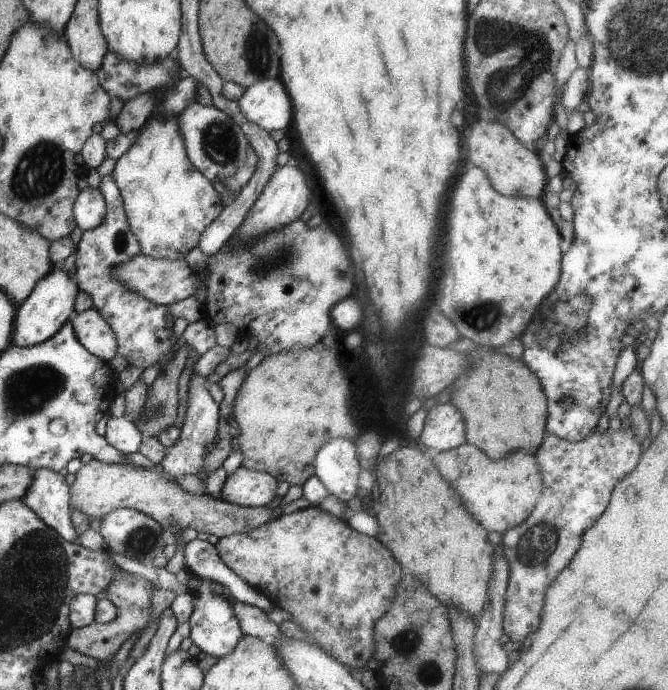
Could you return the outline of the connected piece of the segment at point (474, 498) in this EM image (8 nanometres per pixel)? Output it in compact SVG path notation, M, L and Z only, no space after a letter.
M461 444L453 450L437 453L432 458L439 474L449 482L455 494L461 498L465 510L487 530L501 535L523 522L543 490L541 476L537 472L535 456L527 450L515 450L499 460L489 460L481 450L475 450L469 444Z

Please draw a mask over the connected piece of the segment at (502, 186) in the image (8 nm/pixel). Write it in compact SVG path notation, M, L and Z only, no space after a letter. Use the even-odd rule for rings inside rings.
M475 119L473 124L461 130L461 138L467 148L468 164L477 166L485 173L491 188L505 196L541 196L546 185L545 164L536 155L522 146L503 124L497 121Z

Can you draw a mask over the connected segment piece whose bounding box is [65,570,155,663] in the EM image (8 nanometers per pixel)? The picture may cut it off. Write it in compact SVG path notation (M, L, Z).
M113 570L113 580L105 586L105 590L106 599L117 608L115 618L106 623L93 621L81 628L70 627L65 644L79 654L95 658L99 663L111 659L123 642L135 633L141 634L147 627L150 622L150 595L155 590L155 586L151 582L147 582L143 576L133 576L123 570L115 576L115 570Z

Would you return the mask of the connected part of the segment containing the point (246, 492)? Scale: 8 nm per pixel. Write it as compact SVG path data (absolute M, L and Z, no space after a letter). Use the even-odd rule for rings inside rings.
M239 466L223 480L221 500L235 506L267 506L276 496L277 483L270 474Z

